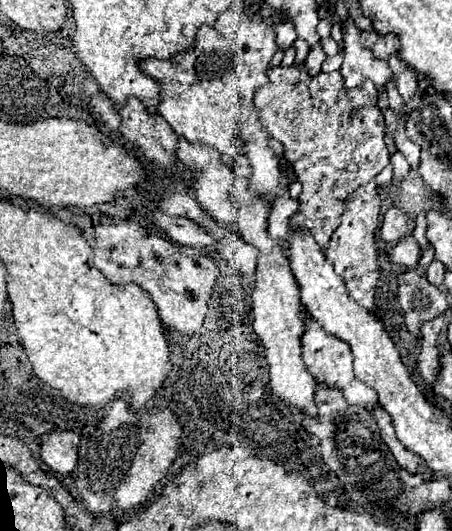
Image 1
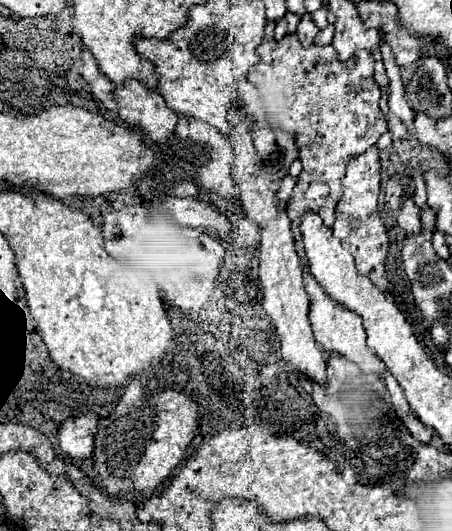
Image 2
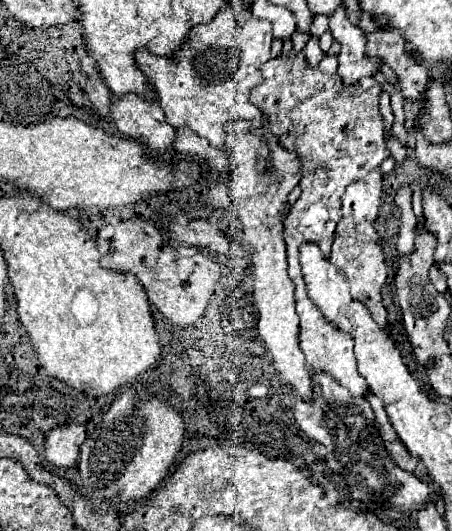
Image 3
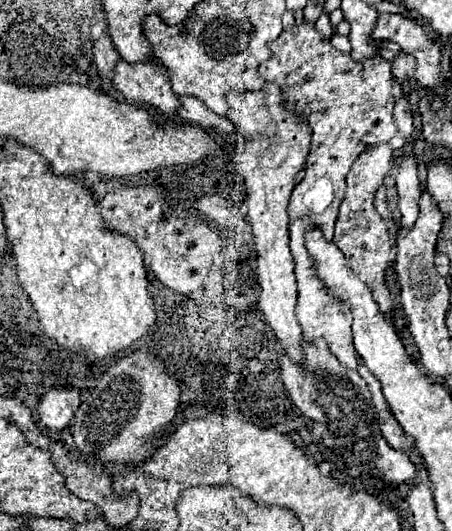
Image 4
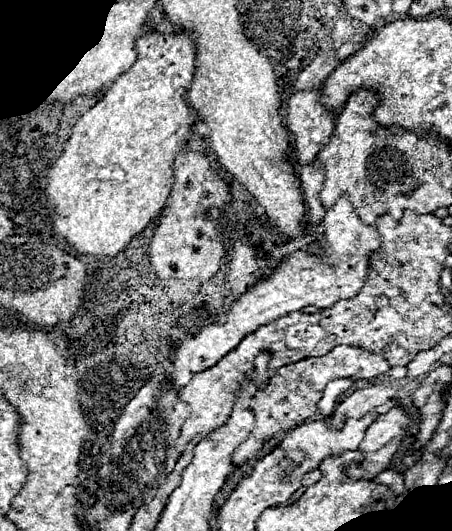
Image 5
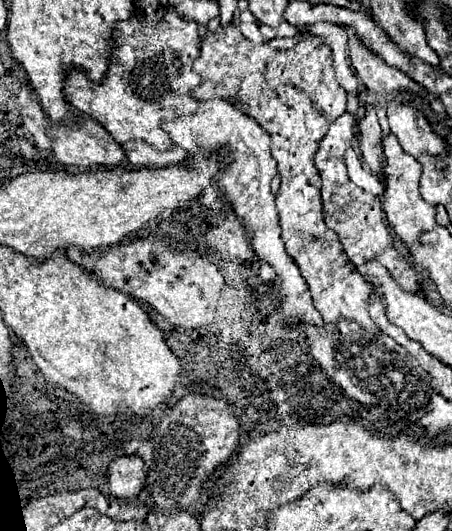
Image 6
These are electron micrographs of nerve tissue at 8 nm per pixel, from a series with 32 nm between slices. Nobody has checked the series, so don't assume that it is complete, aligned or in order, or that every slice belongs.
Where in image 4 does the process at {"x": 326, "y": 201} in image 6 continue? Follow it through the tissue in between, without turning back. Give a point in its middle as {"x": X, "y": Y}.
{"x": 361, "y": 234}

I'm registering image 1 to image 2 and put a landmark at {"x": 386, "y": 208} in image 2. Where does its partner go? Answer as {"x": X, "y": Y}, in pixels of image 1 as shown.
{"x": 385, "y": 237}

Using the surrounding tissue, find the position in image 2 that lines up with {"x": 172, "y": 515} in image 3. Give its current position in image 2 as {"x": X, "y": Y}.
{"x": 189, "y": 497}

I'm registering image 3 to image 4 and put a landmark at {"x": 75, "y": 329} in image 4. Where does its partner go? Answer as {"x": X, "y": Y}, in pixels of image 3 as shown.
{"x": 78, "y": 362}

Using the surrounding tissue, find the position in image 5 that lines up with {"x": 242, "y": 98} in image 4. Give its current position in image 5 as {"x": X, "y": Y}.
{"x": 347, "y": 217}

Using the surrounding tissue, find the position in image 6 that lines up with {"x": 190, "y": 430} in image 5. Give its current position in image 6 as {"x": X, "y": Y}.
{"x": 368, "y": 323}

